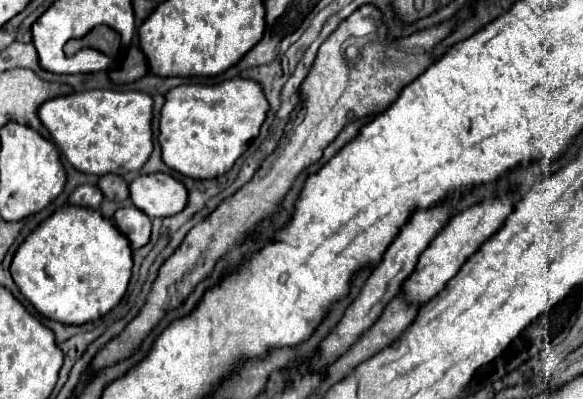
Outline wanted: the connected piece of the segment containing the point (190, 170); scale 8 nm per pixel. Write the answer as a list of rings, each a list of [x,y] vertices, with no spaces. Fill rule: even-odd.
[[[233,77],[219,85],[179,85],[167,91],[159,123],[161,129],[159,143],[163,149],[165,165],[191,179],[213,179],[227,173],[251,145],[251,139],[259,135],[267,111],[269,111],[269,101],[265,99],[263,87],[253,79]]]

